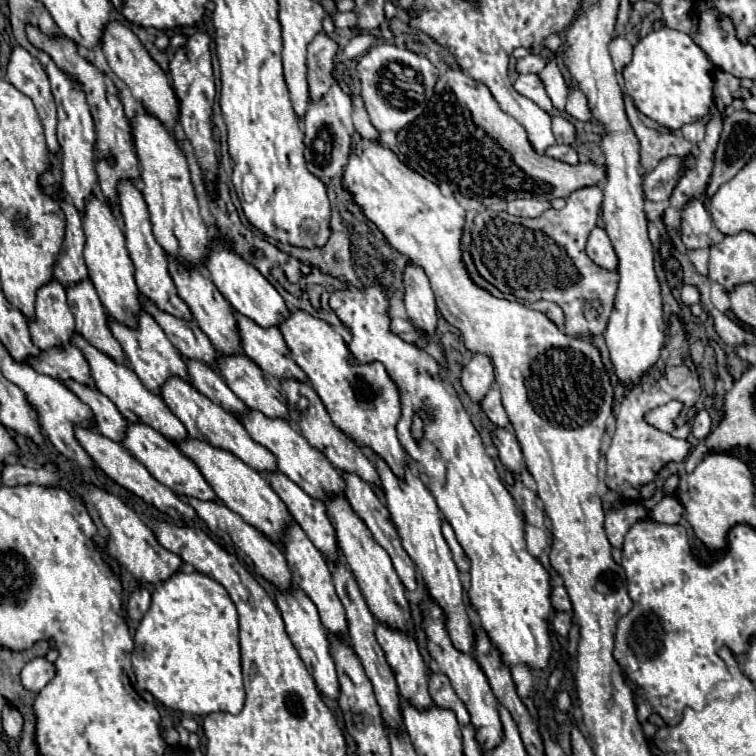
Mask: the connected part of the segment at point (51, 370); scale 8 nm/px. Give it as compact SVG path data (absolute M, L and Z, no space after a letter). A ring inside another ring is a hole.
M66 345L66 347L54 347L50 351L40 353L40 357L32 357L30 367L34 367L38 373L48 375L56 381L80 381L82 385L88 385L90 389L94 389L94 379L90 373L90 365L84 357L84 353L80 353L80 349L76 349L76 345Z

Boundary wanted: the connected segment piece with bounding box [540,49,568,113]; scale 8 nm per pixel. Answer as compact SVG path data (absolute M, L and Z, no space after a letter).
M544 49L544 55L550 57L550 63L544 67L544 71L540 73L544 85L546 85L546 93L554 103L554 109L558 109L560 113L564 113L564 105L566 105L566 95L568 95L568 87L564 83L564 77L560 73L560 69L556 67L556 57L552 51Z

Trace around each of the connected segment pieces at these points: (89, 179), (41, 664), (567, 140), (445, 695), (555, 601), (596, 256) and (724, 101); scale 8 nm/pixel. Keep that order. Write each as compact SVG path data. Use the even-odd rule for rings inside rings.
M52 61L46 65L46 73L50 77L52 95L58 107L58 141L62 145L62 171L64 171L62 189L66 191L72 205L80 213L84 213L88 197L98 189L98 175L94 169L94 141L96 141L94 121L82 89L66 73L62 73Z
M38 657L38 659L32 659L24 665L20 677L22 677L22 685L28 689L28 691L34 691L38 693L40 689L44 689L52 677L56 675L54 671L54 665L48 663L44 657Z
M558 115L558 117L552 119L552 131L554 131L558 143L570 145L570 143L574 141L574 127L572 127L572 123L566 121L562 115Z
M432 673L430 675L430 697L432 697L434 705L454 711L460 725L468 725L470 723L470 715L468 715L464 703L458 699L456 691L452 689L452 685L450 685L446 675L440 675L440 673Z
M554 587L552 589L552 607L554 607L554 611L572 613L572 603L570 603L568 593L566 593L564 587Z
M594 227L594 231L590 233L586 253L596 265L600 265L604 269L616 269L618 267L618 257L614 253L614 247L610 243L608 233L602 227Z
M716 71L716 85L714 85L714 95L718 105L730 105L732 99L740 97L746 99L748 91L740 87L740 81L724 71Z

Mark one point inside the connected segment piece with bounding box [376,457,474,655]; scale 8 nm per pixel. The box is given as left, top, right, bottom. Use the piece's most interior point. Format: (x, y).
(414, 511)

